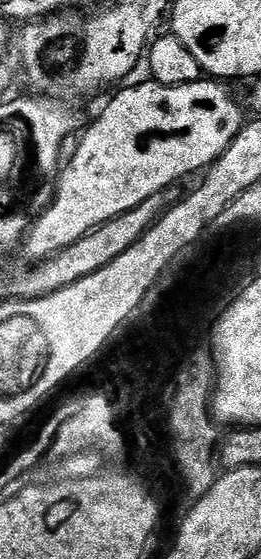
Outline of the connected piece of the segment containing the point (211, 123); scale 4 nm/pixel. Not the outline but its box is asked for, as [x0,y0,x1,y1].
[21,78,245,262]

